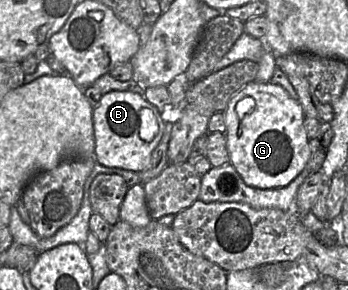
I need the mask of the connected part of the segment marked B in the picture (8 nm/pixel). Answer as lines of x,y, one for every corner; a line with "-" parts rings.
111,91
102,95
92,114
95,150
94,160
108,168
141,173
150,163
164,133
161,113
143,96
128,91

